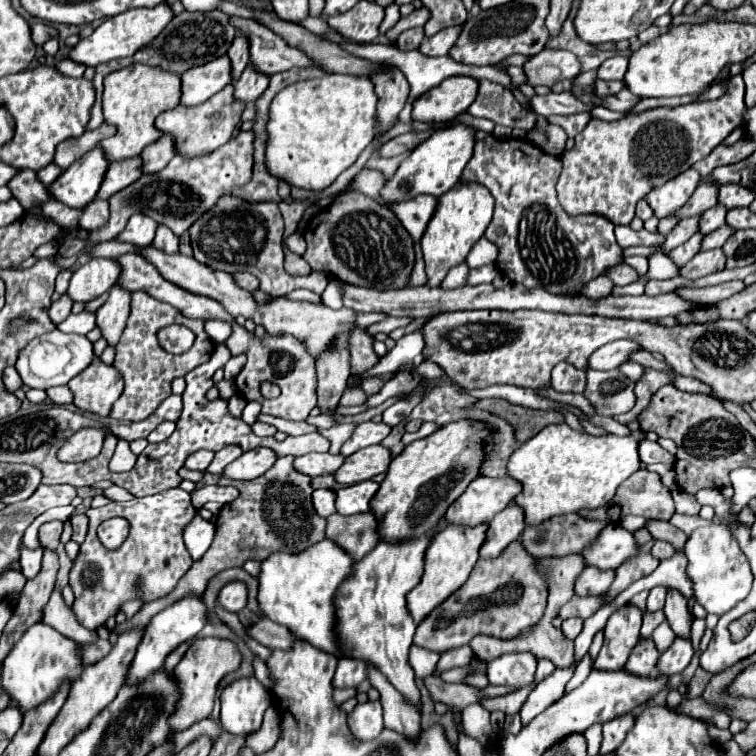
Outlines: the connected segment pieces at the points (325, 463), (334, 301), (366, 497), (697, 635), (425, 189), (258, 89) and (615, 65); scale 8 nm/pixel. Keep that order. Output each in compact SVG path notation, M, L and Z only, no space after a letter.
M311 452L311 454L305 454L305 456L299 456L293 460L293 468L301 474L307 474L307 476L323 476L323 474L335 474L337 468L341 468L343 464L343 456L337 454L321 454L321 452Z
M329 282L329 286L325 288L325 292L321 294L321 298L323 298L323 304L325 306L329 306L331 310L335 310L335 308L343 308L343 300L341 300L341 286L337 284L337 282Z
M365 480L353 486L345 486L337 490L337 512L339 514L361 514L371 510L371 498L379 490L379 484L373 480Z
M696 618L691 626L690 638L695 653L699 651L699 643L705 630L706 630L705 620Z
M455 124L449 128L435 130L435 136L431 136L427 142L417 146L399 164L395 174L385 182L385 186L381 188L381 194L379 194L381 204L391 208L393 204L411 200L419 194L431 194L431 196L439 198L441 194L451 190L459 182L459 176L461 176L465 164L469 162L469 158L473 154L473 146L475 146L473 136L475 136L475 130L465 126L465 124Z
M249 64L245 68L245 72L233 82L235 86L235 98L241 98L243 102L253 102L255 98L259 98L263 94L263 90L267 88L269 78L265 74L261 74L259 70L253 68L253 64Z
M613 56L599 66L597 74L601 80L623 80L625 70L627 70L627 58Z

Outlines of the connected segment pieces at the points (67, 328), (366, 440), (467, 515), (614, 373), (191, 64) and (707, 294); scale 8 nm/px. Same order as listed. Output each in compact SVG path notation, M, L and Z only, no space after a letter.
M79 312L79 314L71 314L67 316L59 326L61 332L75 332L75 334L87 334L89 330L95 328L95 316L91 312Z
M363 422L355 428L353 436L341 446L341 454L343 456L351 456L353 452L365 448L365 446L371 446L371 444L379 444L387 434L391 432L391 426L383 424L383 422Z
M475 478L469 488L449 506L445 518L449 524L477 526L489 522L497 512L513 502L521 492L521 482L515 478Z
M587 370L585 398L597 408L599 414L615 416L633 408L635 382L631 382L621 370Z
M209 10L209 12L183 12L179 16L173 18L173 22L169 22L169 26L145 48L137 50L137 54L133 54L131 58L121 58L121 60L113 60L113 62L105 62L101 66L97 66L97 74L93 78L93 84L95 84L95 90L97 90L97 102L91 110L91 120L89 120L89 130L95 130L97 126L103 124L103 114L101 114L101 92L103 92L103 78L109 74L109 72L115 72L115 70L121 70L125 66L131 66L135 62L141 62L141 64L149 64L149 66L161 66L163 70L169 70L169 72L177 72L177 74L183 74L185 70L189 68L195 68L195 66L201 66L201 64L207 64L223 54L227 54L233 38L235 38L237 30L231 26L229 22L229 16L221 10Z
M723 282L717 286L707 286L707 288L675 288L673 292L681 294L683 298L689 298L689 302L719 302L725 300L745 288L743 282Z

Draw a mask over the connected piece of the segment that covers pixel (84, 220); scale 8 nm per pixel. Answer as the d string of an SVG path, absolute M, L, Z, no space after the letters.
M95 198L93 202L89 202L85 208L83 208L83 214L77 222L79 228L83 230L97 230L101 228L109 218L109 206L107 206L107 200L101 200L101 198Z

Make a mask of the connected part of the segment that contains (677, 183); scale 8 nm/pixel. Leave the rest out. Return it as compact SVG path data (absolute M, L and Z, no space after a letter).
M689 168L685 174L679 174L677 178L669 180L661 188L655 188L653 192L647 194L647 204L651 206L653 214L663 220L671 214L675 214L695 192L701 176L693 168Z

